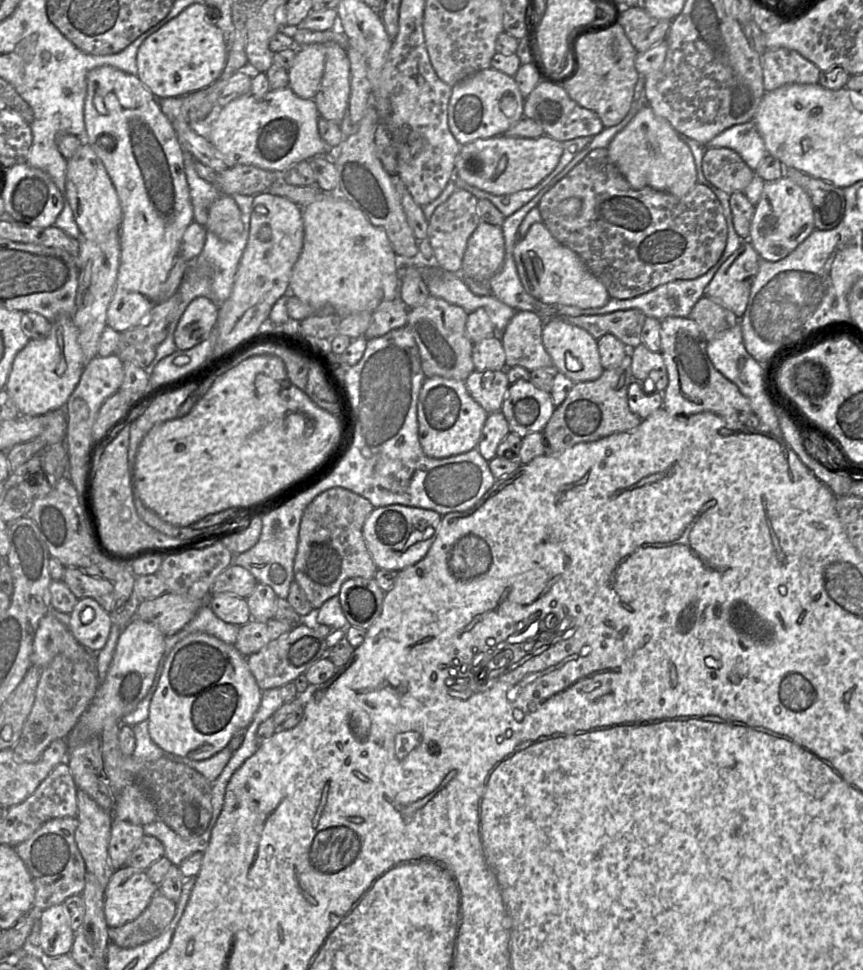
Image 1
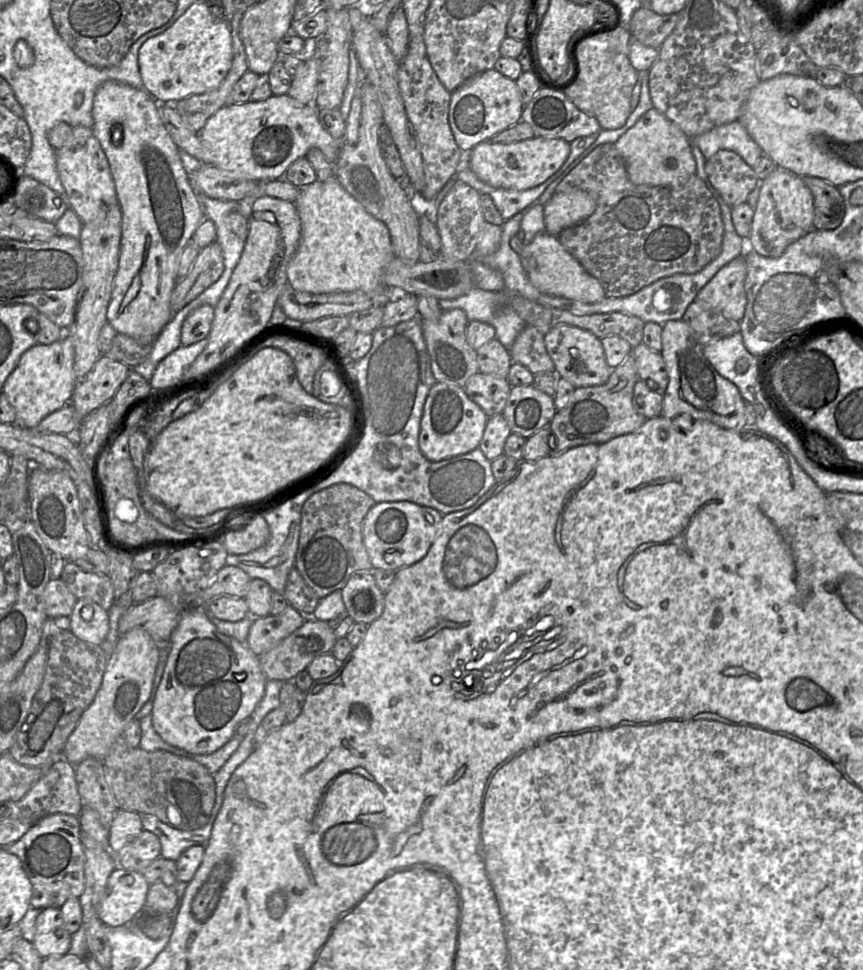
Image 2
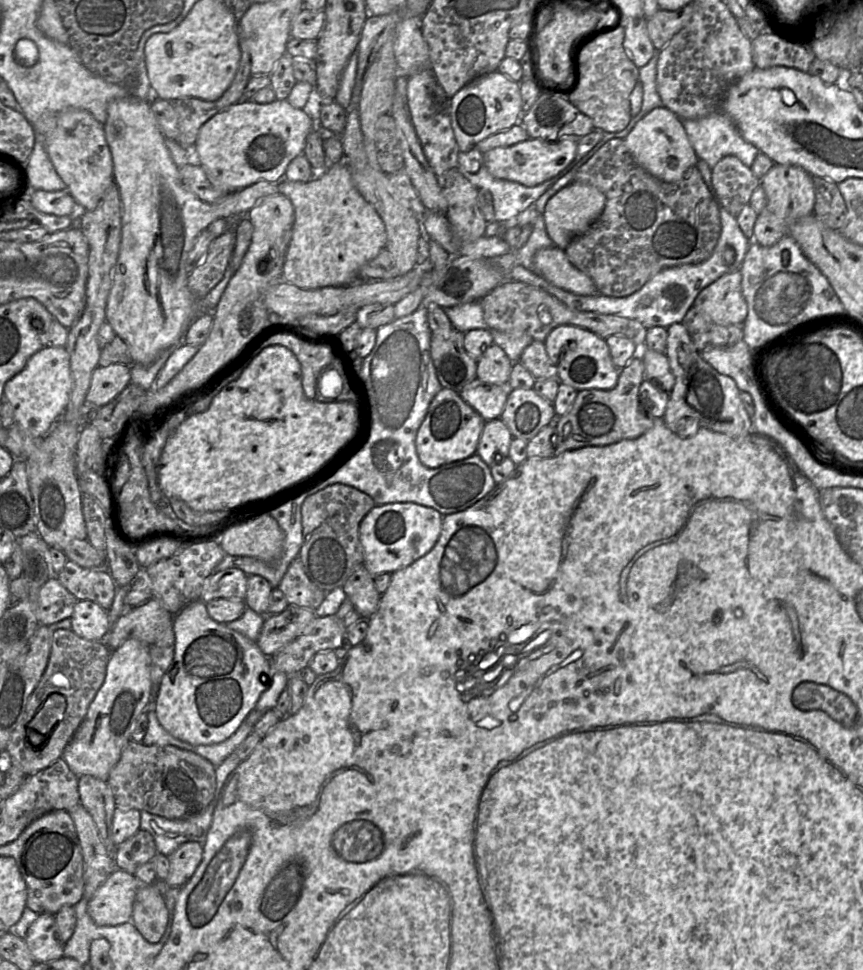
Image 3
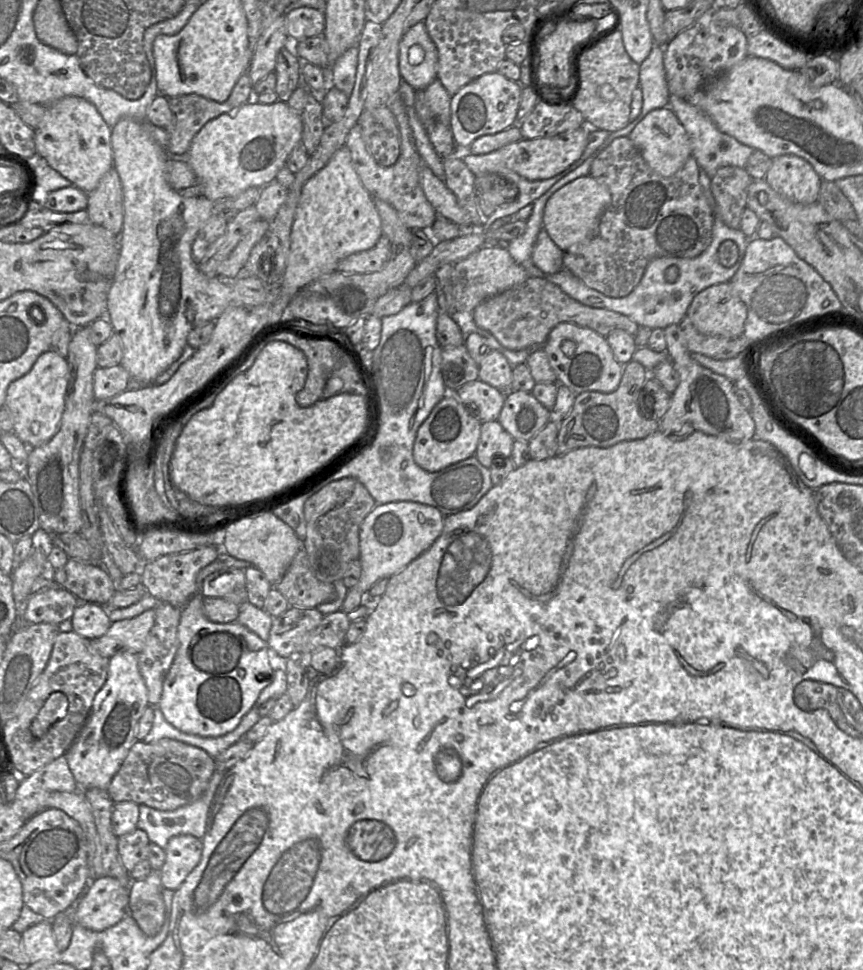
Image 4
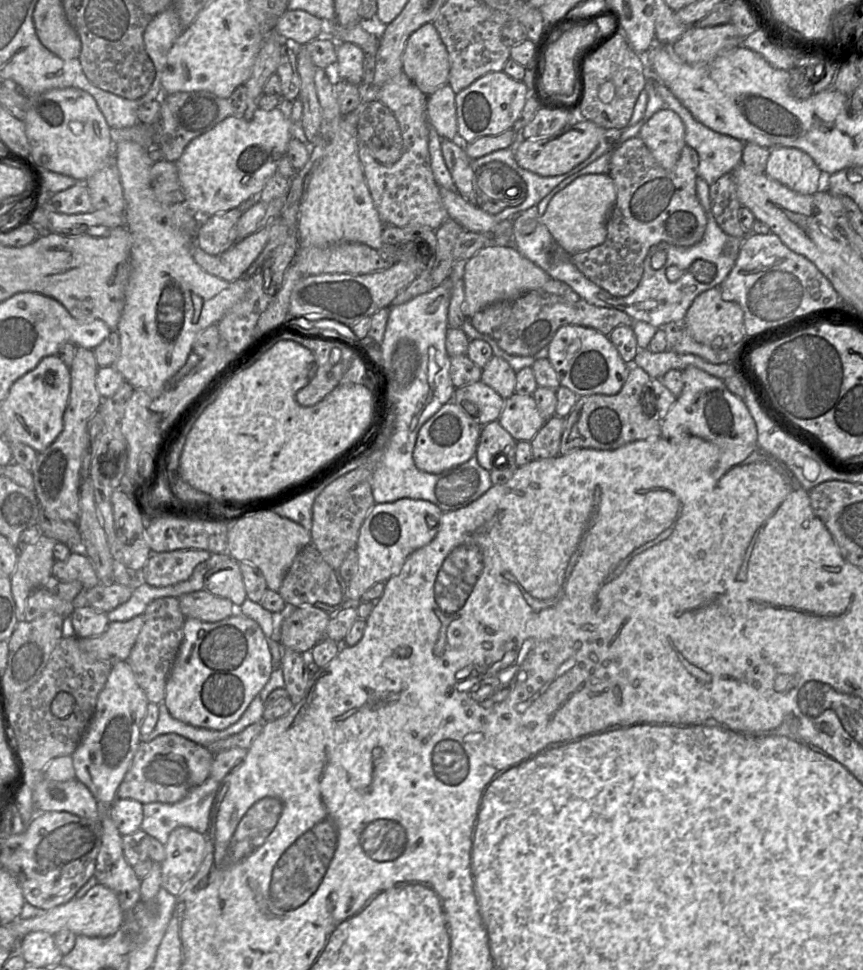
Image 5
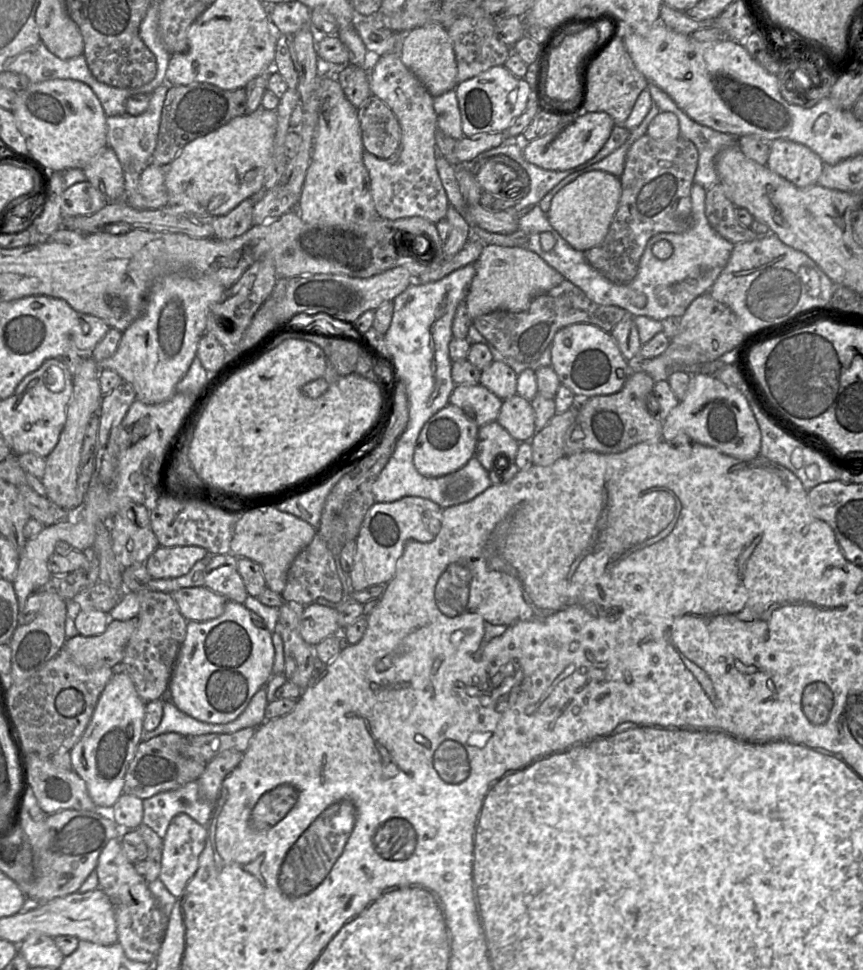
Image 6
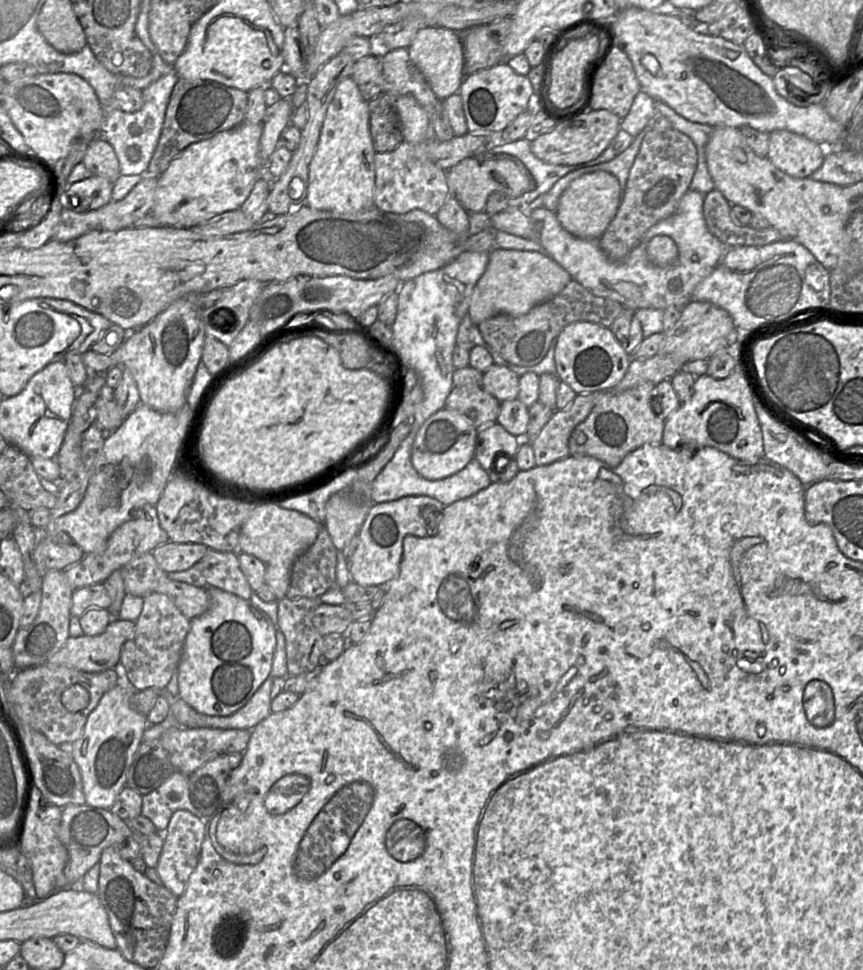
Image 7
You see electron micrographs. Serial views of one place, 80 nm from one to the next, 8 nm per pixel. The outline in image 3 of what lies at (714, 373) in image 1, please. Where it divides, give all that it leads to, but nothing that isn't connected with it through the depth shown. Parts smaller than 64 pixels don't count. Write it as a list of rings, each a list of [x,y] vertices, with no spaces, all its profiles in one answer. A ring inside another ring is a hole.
[[[683,323],[671,324],[667,329],[668,357],[675,385],[669,393],[669,401],[663,420],[670,430],[683,418],[694,418],[700,427],[726,434],[730,437],[745,436],[752,432],[752,419],[746,412],[740,398],[740,390],[729,376],[720,374],[707,363],[693,343]]]

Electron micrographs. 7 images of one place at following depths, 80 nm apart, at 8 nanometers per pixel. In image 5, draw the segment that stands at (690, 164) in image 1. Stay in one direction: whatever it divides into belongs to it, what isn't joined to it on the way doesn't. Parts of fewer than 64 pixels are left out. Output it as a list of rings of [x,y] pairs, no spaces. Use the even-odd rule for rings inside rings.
[[[663,108],[654,113],[641,127],[638,136],[658,164],[672,169],[686,146],[685,127],[677,113]]]

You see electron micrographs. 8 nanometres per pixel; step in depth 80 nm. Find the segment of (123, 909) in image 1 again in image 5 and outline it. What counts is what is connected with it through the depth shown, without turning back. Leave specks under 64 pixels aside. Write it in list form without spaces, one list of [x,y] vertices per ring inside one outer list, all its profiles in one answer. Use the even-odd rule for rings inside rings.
[[[97,883],[80,899],[73,897],[67,903],[56,906],[46,911],[43,915],[28,919],[18,917],[5,926],[19,941],[30,932],[45,931],[54,935],[63,929],[70,930],[76,935],[109,937],[122,927],[124,916],[125,913],[115,892],[105,885]]]

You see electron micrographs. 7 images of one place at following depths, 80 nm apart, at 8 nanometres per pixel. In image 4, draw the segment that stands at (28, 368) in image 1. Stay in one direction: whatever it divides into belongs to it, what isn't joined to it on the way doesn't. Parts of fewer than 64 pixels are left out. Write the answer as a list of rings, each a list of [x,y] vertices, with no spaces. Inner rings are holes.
[[[49,350],[37,358],[28,373],[9,384],[4,406],[12,416],[13,433],[29,448],[42,446],[59,430],[68,383],[67,359]]]

